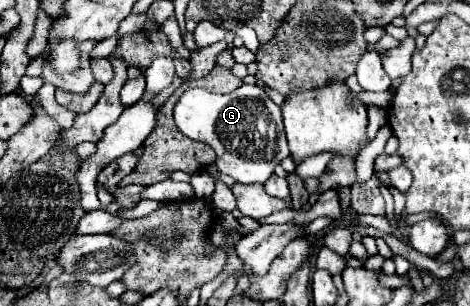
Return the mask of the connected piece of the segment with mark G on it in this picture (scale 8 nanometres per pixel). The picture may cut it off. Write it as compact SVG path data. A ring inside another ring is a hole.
M241 85L227 95L189 89L175 105L173 115L181 133L213 147L219 171L239 183L265 183L273 175L273 169L289 157L281 107L277 107L257 85Z

